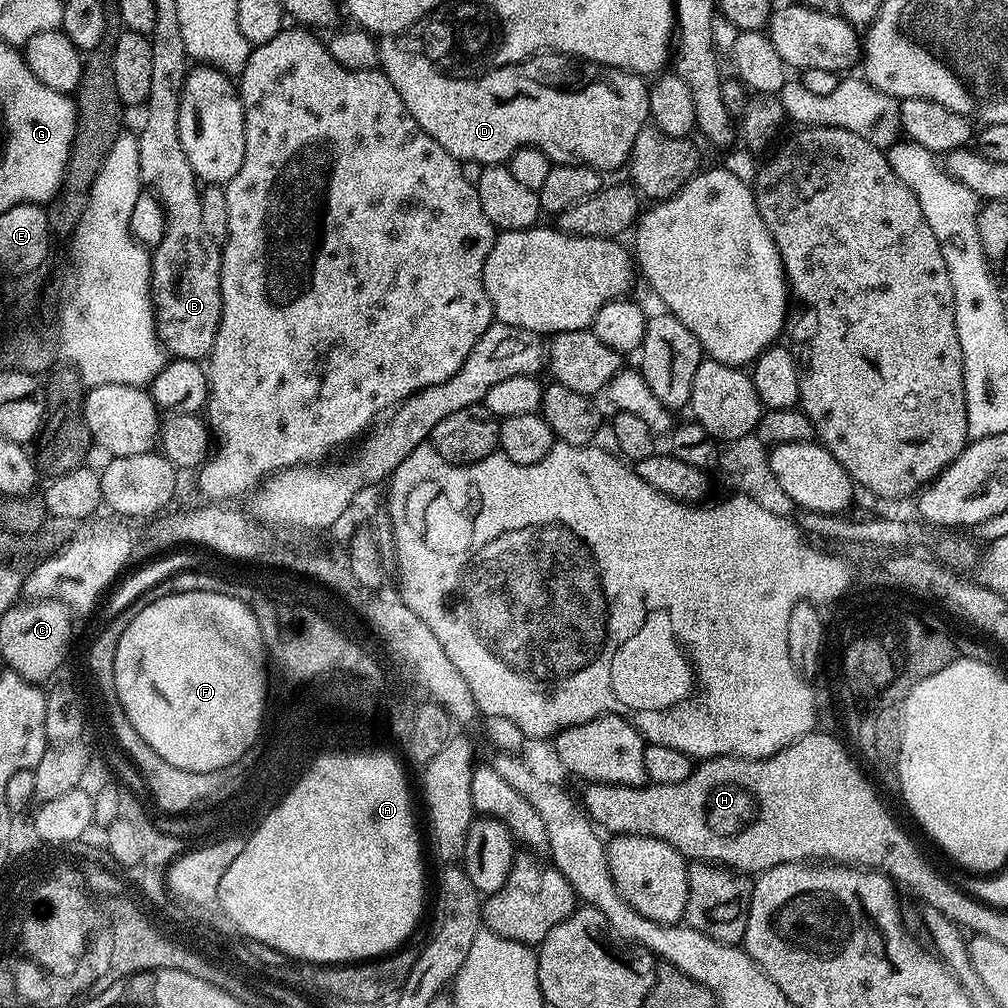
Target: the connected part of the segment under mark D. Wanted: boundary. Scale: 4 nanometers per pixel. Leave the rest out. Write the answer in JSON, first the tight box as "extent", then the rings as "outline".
{"extent":[378,34,650,174],"outline":[[[407,34],[381,35],[378,40],[378,54],[380,55],[379,71],[383,72],[386,78],[390,78],[390,86],[394,86],[394,90],[398,90],[398,98],[402,98],[408,115],[414,118],[414,122],[418,122],[418,126],[422,126],[422,130],[426,130],[426,134],[430,134],[430,138],[434,138],[434,142],[438,142],[438,146],[442,146],[459,161],[473,160],[483,165],[504,164],[508,157],[514,154],[514,150],[537,148],[542,150],[542,154],[546,154],[552,159],[553,164],[588,164],[591,168],[607,174],[611,168],[623,169],[627,165],[628,158],[632,155],[634,138],[638,138],[638,134],[650,120],[648,115],[650,110],[649,85],[646,83],[645,77],[637,76],[635,72],[626,72],[622,68],[605,68],[602,64],[593,64],[579,58],[569,58],[564,54],[537,54],[529,59],[521,60],[518,64],[507,64],[504,68],[498,69],[496,76],[476,80],[476,84],[460,84],[456,80],[443,80],[441,76],[436,76],[436,72],[432,72],[432,68],[428,68],[424,56],[419,56],[415,42]]]}

